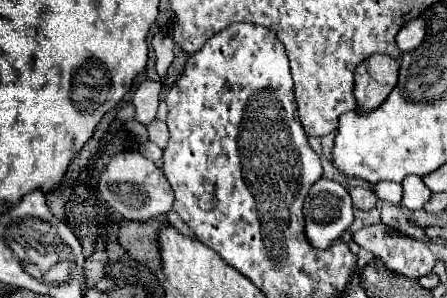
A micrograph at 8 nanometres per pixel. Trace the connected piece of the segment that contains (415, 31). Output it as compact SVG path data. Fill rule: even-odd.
M418 17L400 29L400 33L396 35L396 45L402 53L406 53L416 49L424 41L424 37L426 37L426 19Z

